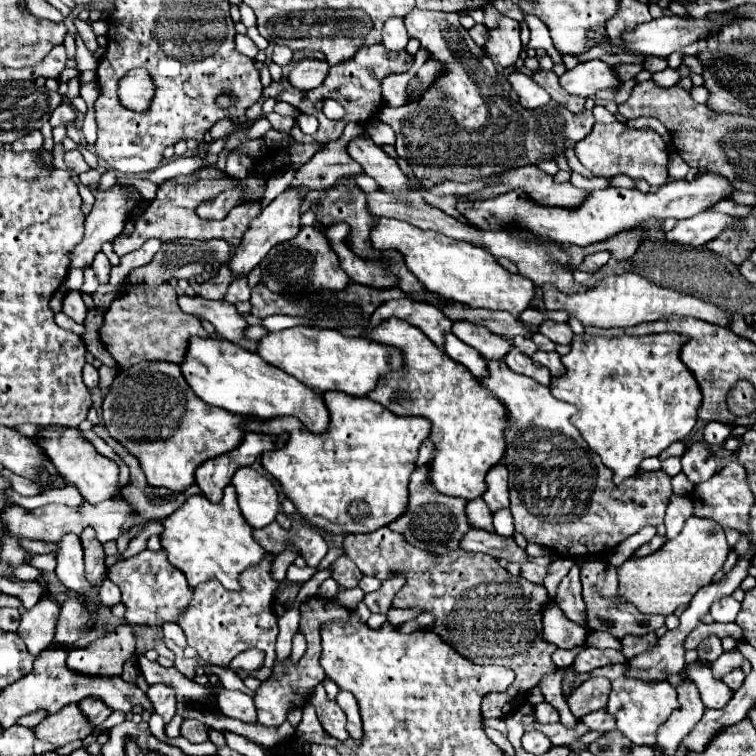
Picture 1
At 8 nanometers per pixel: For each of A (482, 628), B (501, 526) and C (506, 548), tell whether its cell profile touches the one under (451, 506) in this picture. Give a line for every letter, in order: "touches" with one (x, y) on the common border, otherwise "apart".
A: touches (418, 547)
B: apart
C: touches (462, 537)

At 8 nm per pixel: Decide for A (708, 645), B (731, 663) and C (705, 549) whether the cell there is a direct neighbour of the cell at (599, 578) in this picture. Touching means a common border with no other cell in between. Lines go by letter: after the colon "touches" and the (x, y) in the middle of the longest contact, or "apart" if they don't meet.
A: apart
B: apart
C: touches (629, 602)

